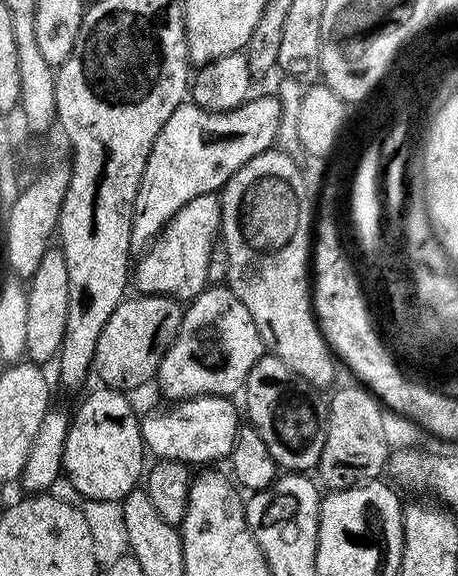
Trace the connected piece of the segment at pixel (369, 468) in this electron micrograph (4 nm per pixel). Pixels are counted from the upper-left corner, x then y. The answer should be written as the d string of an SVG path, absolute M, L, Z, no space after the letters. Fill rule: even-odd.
M351 385L342 387L328 402L326 444L322 444L322 456L314 471L319 485L328 492L377 481L388 465L390 447L388 430L384 427L386 411L363 386Z

